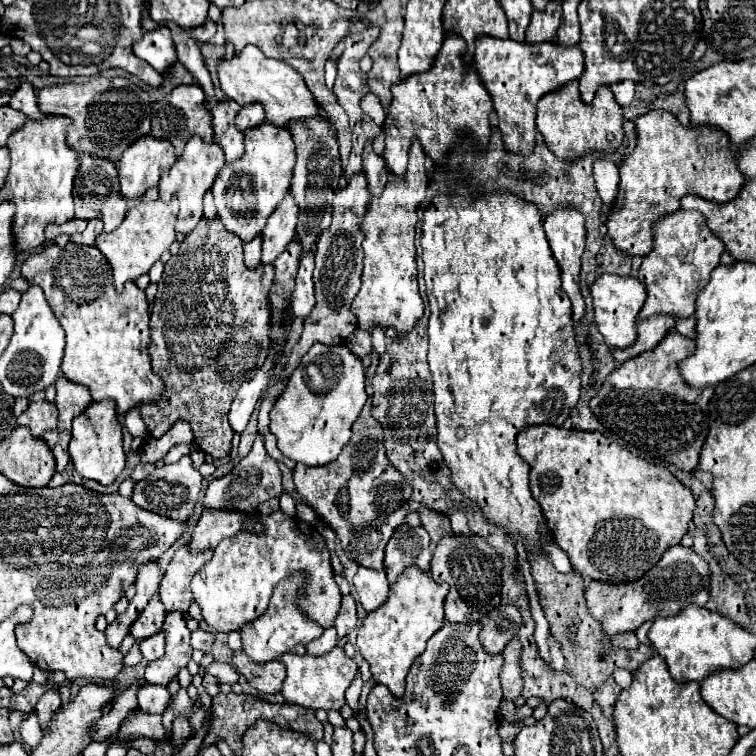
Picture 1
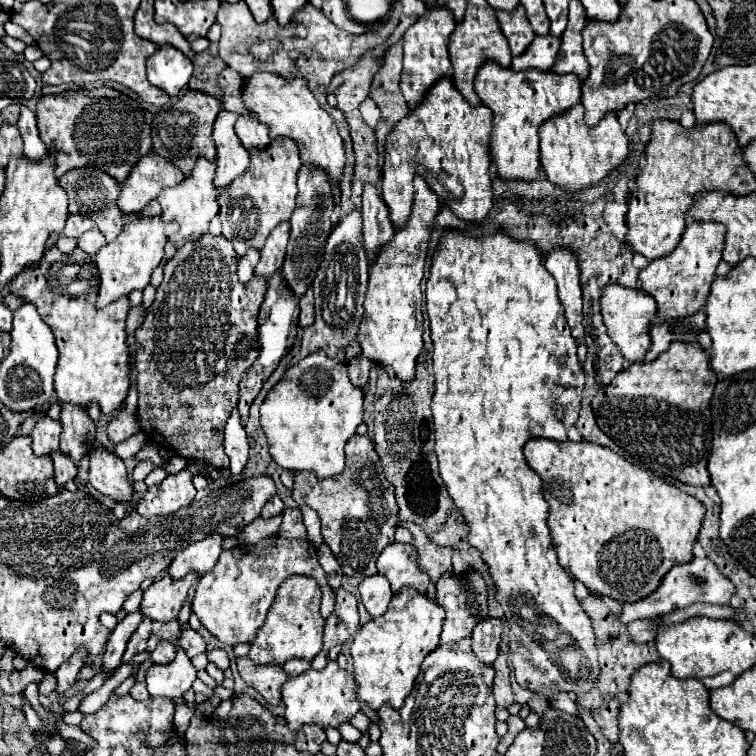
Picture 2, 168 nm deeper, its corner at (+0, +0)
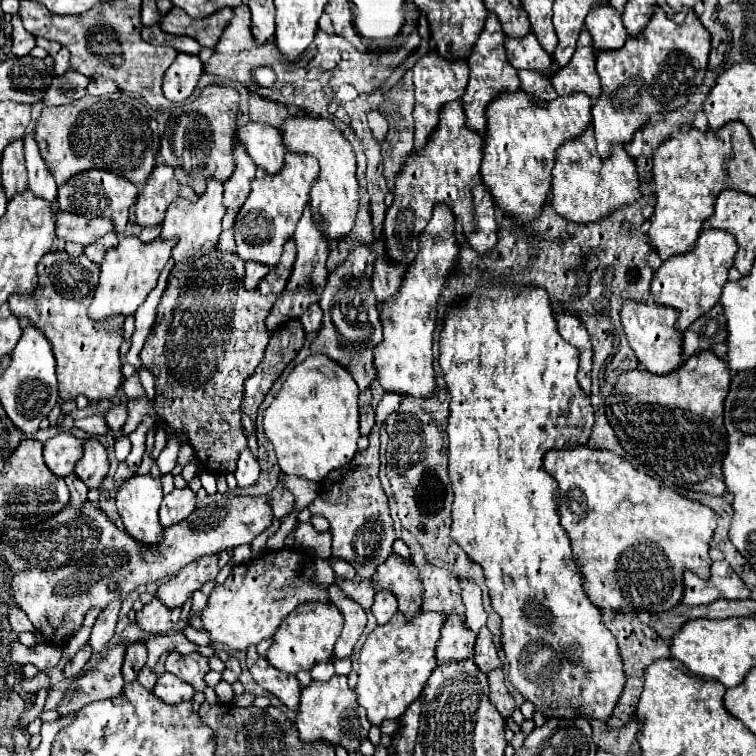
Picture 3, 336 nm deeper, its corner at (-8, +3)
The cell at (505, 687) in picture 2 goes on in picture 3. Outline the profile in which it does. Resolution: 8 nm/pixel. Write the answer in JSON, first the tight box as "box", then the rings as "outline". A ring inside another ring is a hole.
{"box":[487,669,515,719],"outline":[[[495,669],[487,677],[489,677],[489,701],[501,713],[503,719],[509,719],[511,713],[515,711],[515,701],[513,701],[511,693],[505,687],[503,671],[501,669]]]}

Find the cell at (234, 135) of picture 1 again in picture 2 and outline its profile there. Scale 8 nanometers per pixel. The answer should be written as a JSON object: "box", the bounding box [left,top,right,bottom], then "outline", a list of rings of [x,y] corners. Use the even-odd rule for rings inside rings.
{"box":[213,110,249,186],"outline":[[[221,110],[213,126],[213,140],[217,146],[215,186],[227,186],[249,166],[249,152],[245,150],[241,140],[237,140],[237,134],[233,130],[235,120],[237,120],[235,112]]]}

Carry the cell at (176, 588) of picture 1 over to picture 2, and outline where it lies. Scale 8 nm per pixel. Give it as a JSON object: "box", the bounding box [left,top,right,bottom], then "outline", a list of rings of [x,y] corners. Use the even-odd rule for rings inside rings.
{"box":[141,572,199,622],"outline":[[[165,572],[159,582],[153,582],[145,590],[141,612],[157,622],[175,620],[187,600],[189,588],[197,582],[197,578],[199,576],[193,576],[193,572],[189,572],[185,580],[169,580],[169,572]]]}

